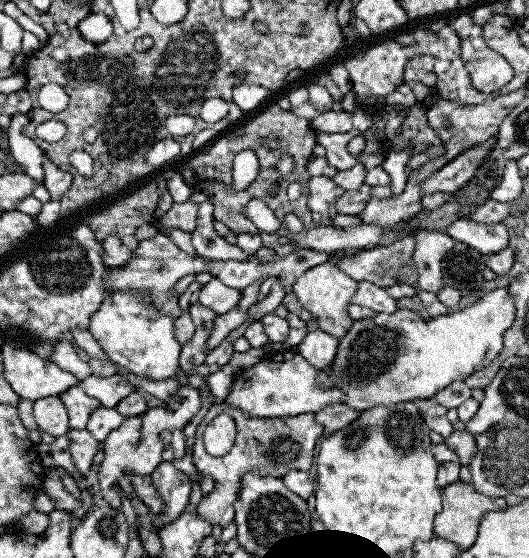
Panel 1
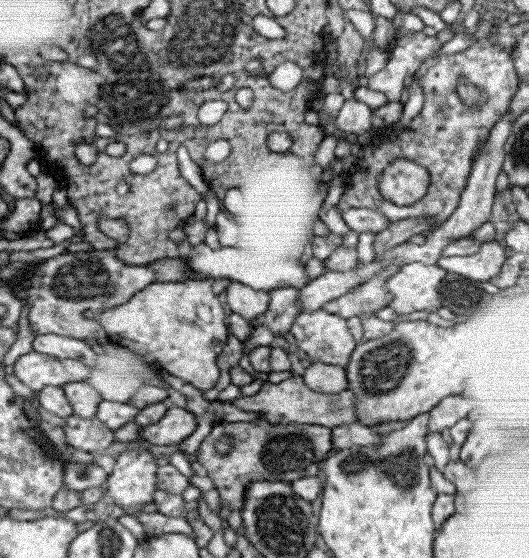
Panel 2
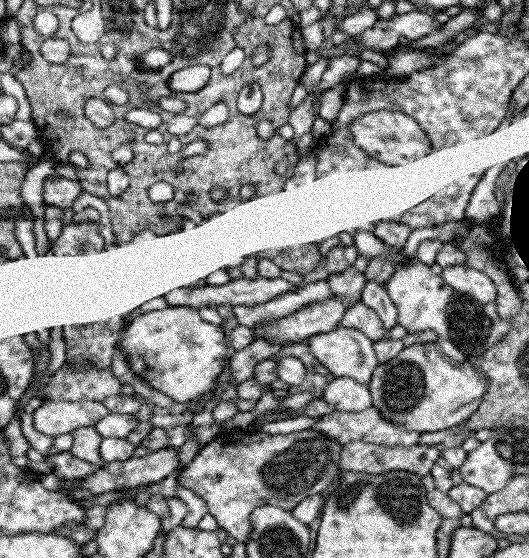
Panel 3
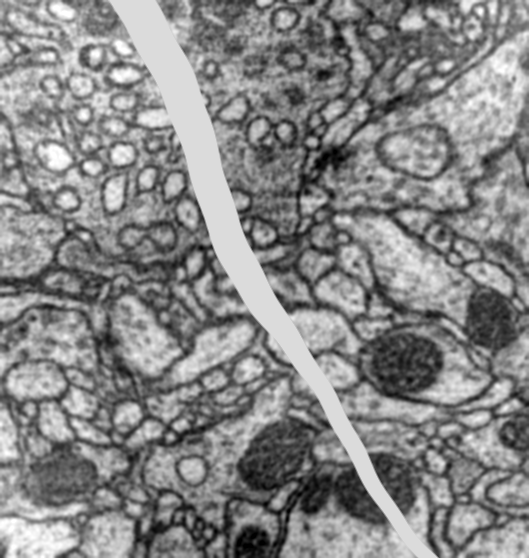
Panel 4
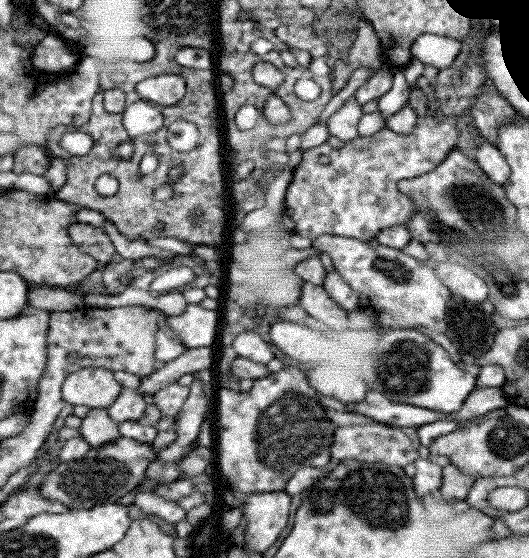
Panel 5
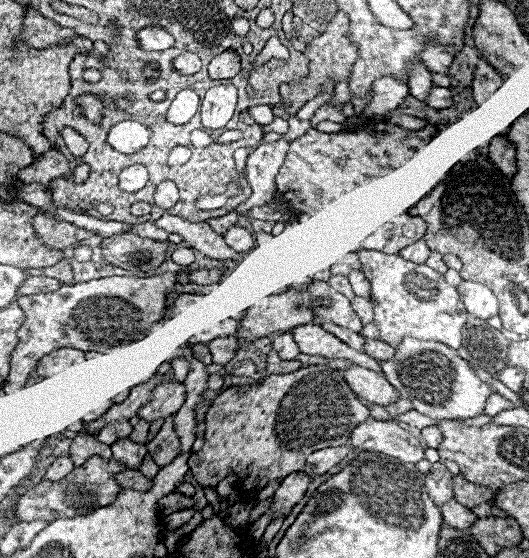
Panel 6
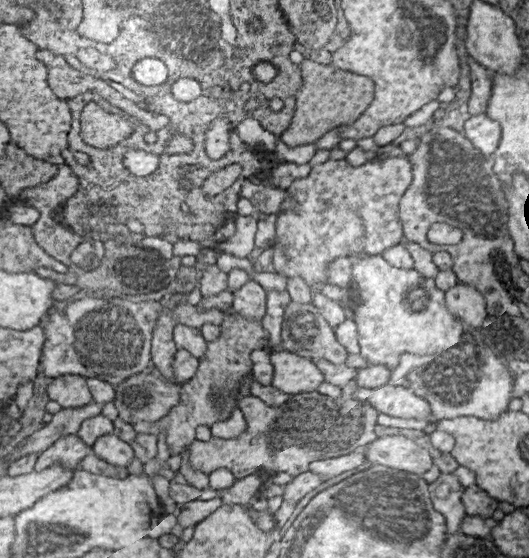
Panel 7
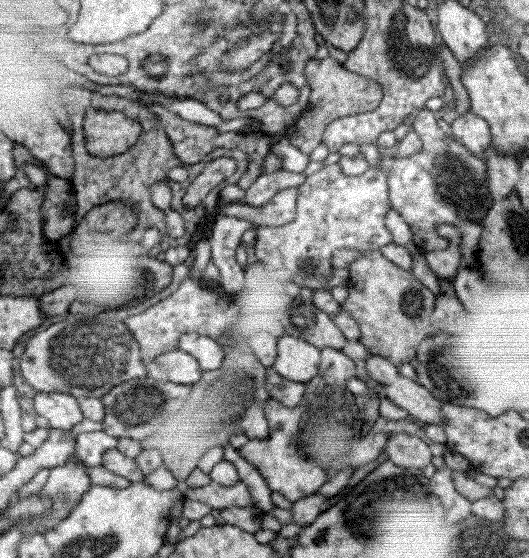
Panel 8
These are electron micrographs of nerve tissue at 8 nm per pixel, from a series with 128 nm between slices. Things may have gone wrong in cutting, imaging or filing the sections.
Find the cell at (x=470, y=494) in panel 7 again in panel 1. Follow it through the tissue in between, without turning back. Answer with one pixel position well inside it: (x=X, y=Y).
(x=462, y=442)

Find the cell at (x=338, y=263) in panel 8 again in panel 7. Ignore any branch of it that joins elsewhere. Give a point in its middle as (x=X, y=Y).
(x=338, y=272)

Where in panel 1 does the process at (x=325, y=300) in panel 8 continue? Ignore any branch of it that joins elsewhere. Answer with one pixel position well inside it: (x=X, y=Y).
(x=352, y=202)

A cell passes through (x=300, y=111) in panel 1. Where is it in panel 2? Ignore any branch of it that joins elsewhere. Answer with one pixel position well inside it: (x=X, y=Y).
(x=333, y=104)

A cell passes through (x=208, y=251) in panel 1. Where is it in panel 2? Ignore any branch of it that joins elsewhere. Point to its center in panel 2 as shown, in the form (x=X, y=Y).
(x=228, y=233)

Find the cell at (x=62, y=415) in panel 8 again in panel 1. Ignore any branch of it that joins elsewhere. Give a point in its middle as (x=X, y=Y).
(x=31, y=377)

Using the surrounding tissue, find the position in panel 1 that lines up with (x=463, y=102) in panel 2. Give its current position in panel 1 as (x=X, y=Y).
(x=478, y=78)

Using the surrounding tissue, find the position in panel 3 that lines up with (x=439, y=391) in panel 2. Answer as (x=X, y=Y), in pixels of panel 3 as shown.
(x=438, y=420)

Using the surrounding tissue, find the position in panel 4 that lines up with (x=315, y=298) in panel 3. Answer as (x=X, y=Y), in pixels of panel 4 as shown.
(x=294, y=264)

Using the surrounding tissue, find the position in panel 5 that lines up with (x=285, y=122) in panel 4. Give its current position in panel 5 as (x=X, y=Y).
(x=262, y=138)

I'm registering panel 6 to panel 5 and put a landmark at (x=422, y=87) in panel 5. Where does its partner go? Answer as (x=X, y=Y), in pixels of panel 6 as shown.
(x=418, y=74)

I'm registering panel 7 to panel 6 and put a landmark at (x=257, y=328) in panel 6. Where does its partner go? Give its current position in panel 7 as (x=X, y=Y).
(x=231, y=349)

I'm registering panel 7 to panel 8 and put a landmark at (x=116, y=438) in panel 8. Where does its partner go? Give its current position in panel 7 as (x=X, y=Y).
(x=117, y=427)

